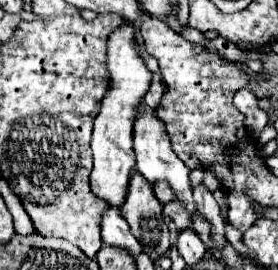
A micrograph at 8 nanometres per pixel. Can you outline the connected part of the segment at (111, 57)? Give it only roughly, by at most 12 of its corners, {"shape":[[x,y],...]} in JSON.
{"shape":[[134,23],[108,35],[108,91],[94,119],[90,185],[122,205],[132,127],[152,73]]}

